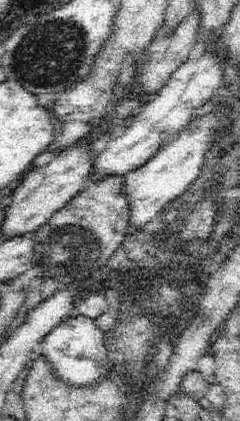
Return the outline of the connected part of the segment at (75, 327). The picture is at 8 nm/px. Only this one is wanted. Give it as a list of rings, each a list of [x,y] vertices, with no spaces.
[[[75,312],[42,338],[37,351],[47,358],[59,379],[75,387],[91,386],[103,379],[105,373],[111,371],[109,365],[113,363],[113,358],[109,357],[103,344],[103,331],[95,324],[95,319]]]

